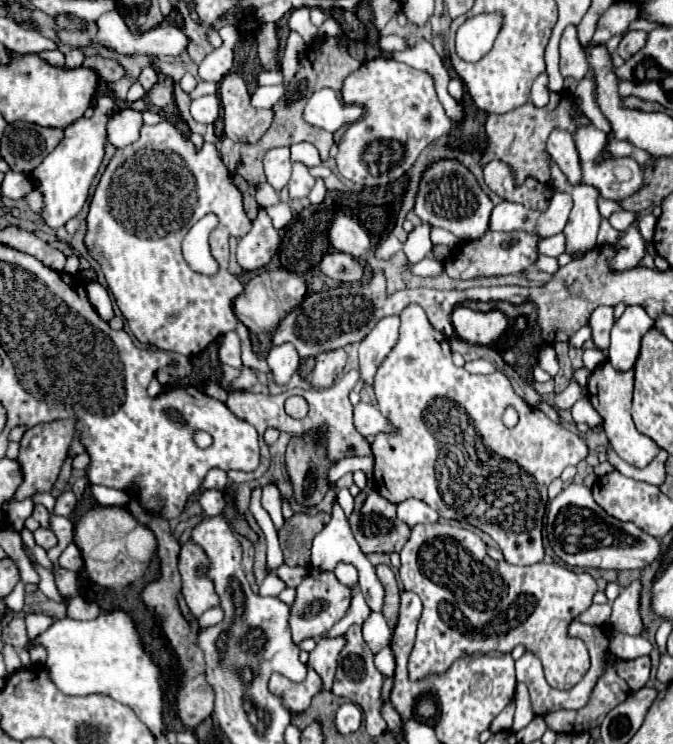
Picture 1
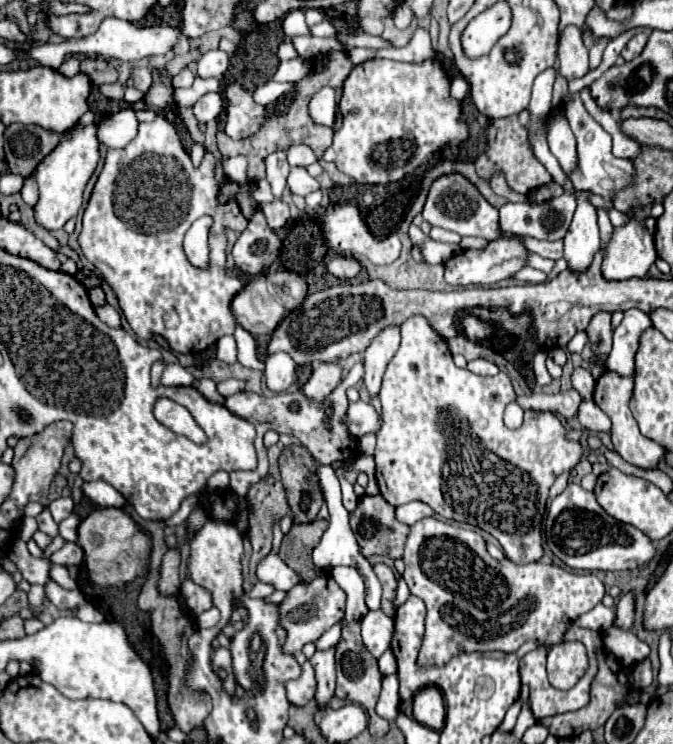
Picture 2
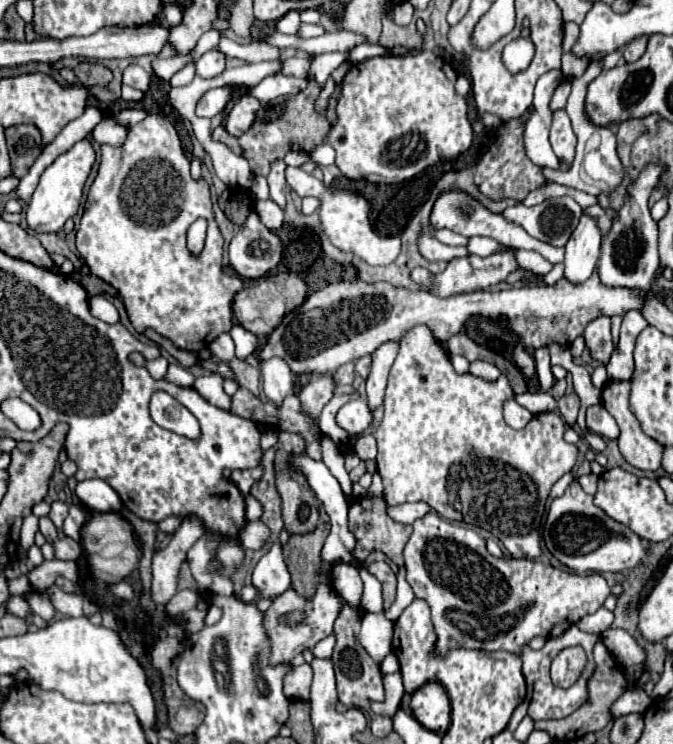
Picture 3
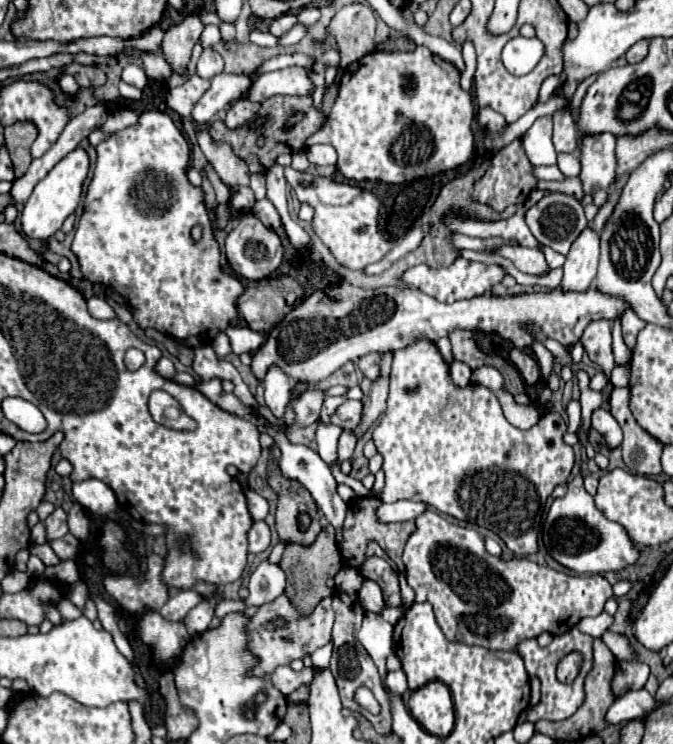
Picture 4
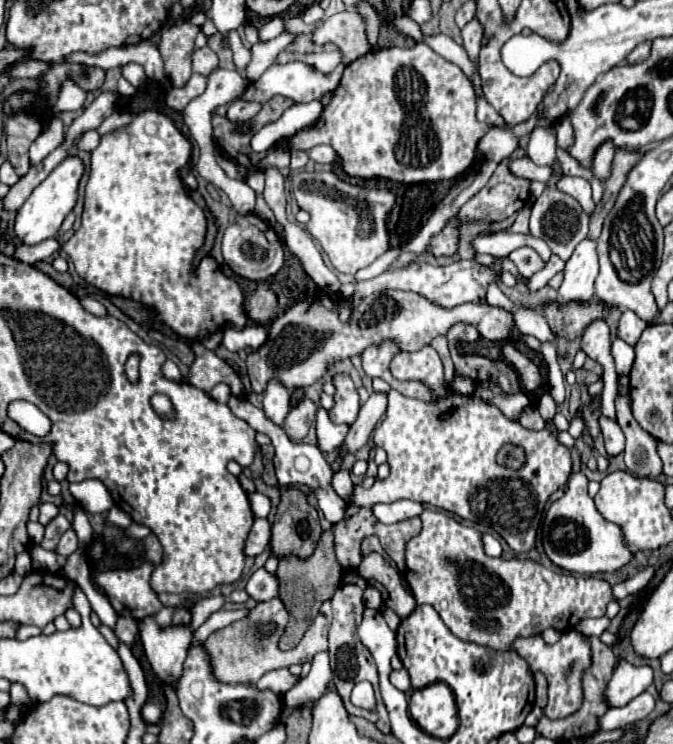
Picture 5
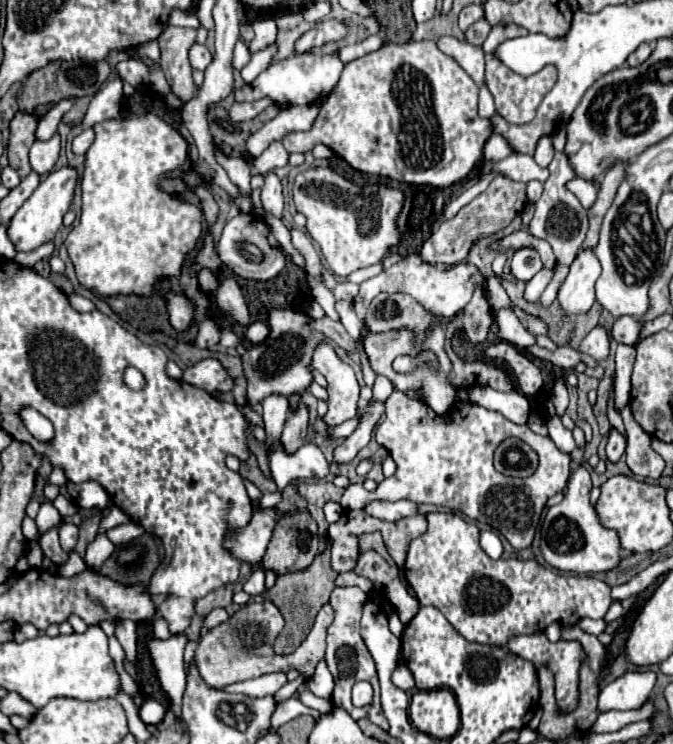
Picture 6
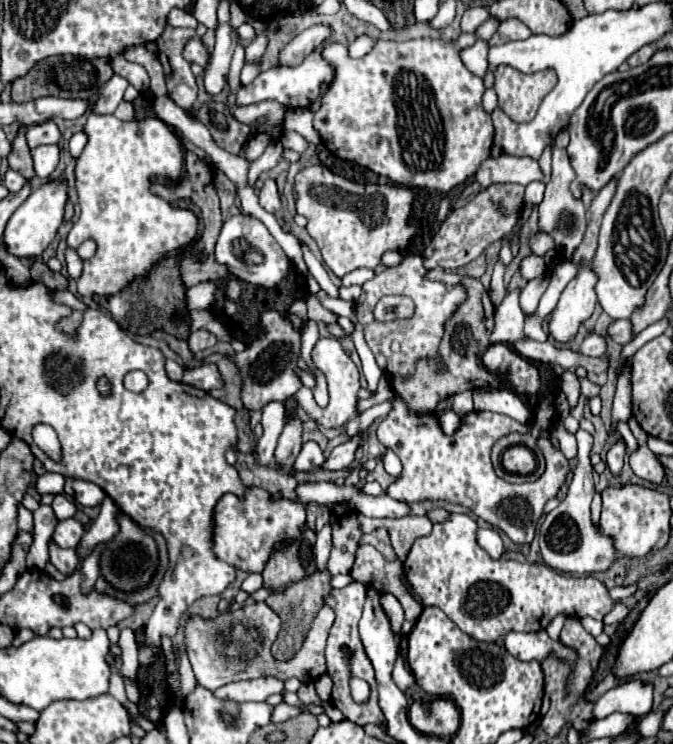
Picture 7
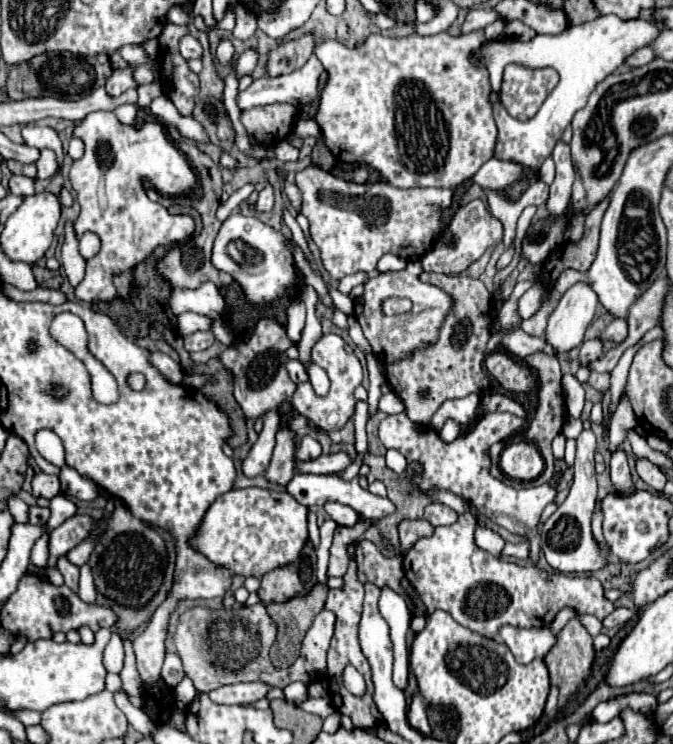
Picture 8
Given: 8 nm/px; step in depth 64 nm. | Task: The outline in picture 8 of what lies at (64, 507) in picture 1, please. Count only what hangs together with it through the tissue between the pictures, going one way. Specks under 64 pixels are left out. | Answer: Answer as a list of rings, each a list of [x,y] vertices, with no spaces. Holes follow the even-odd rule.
[[[60,556],[58,562],[56,562],[56,568],[58,568],[60,574],[64,576],[64,582],[66,582],[70,588],[78,590],[78,566],[74,566],[66,556]]]

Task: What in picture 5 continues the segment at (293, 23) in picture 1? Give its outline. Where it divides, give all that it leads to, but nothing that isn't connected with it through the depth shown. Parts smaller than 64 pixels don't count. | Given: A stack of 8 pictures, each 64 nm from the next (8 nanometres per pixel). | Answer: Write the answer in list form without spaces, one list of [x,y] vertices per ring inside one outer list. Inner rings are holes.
[[[276,16],[276,18],[272,18],[268,24],[264,24],[264,26],[260,28],[260,40],[272,40],[272,38],[276,38],[278,34],[282,34],[284,28],[286,28],[284,18]]]

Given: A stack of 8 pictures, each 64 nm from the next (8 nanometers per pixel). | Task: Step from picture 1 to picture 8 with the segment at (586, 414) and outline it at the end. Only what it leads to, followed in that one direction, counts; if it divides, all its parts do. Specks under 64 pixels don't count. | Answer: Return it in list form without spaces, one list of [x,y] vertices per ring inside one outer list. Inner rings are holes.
[[[622,448],[612,452],[612,456],[610,456],[610,474],[612,474],[612,482],[620,494],[630,494],[634,490],[632,480],[630,480],[630,468],[628,468],[626,454]]]

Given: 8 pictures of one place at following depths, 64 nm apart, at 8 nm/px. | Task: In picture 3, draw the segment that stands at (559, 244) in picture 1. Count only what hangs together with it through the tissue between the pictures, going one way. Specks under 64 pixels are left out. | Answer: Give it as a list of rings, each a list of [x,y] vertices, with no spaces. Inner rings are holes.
[[[450,188],[450,190],[440,192],[440,196],[436,198],[436,202],[432,206],[432,212],[430,212],[430,224],[434,228],[448,228],[448,230],[458,232],[462,236],[488,236],[488,238],[504,244],[504,246],[514,246],[514,248],[524,248],[524,250],[536,250],[536,252],[540,252],[552,264],[562,262],[562,248],[546,244],[542,240],[536,240],[536,238],[528,236],[522,228],[518,228],[516,224],[506,222],[500,214],[490,212],[482,202],[478,202],[476,198],[472,198],[464,190]]]

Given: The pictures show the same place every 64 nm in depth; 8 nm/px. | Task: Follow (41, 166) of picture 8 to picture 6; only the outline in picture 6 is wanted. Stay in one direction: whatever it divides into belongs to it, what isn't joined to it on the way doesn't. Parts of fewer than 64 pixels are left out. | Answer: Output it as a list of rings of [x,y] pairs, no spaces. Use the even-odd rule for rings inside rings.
[[[58,132],[46,142],[36,140],[32,144],[32,148],[30,148],[32,170],[38,172],[40,176],[46,176],[54,168],[54,164],[58,160],[58,152],[60,152],[60,134]]]

